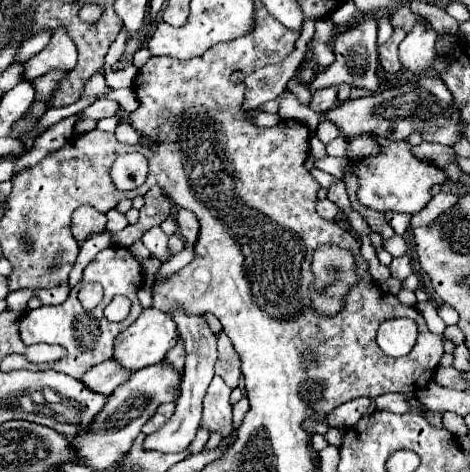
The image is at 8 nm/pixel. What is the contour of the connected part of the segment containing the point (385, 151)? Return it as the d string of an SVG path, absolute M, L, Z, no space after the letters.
M374 137L382 151L376 157L366 157L352 165L352 173L358 177L358 201L374 211L396 211L396 213L408 213L414 215L420 209L428 205L432 199L432 185L444 183L448 177L446 173L430 163L420 161L410 151L410 145L406 141L390 141L384 137Z

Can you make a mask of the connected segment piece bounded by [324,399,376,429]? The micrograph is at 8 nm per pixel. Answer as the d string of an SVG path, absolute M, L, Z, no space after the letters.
M352 399L352 401L336 407L332 413L328 413L324 417L324 423L328 427L344 429L344 427L354 425L360 417L364 417L366 413L372 413L374 409L376 409L376 405L372 399Z

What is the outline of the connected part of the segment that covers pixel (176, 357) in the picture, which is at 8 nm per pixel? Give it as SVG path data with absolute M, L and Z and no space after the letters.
M178 337L178 343L166 353L166 357L162 359L162 363L174 367L174 369L180 373L180 377L182 377L182 375L184 375L184 361L186 361L186 351L184 351L182 339Z

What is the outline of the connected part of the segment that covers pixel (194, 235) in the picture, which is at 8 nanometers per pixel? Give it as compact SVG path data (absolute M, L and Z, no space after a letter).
M180 209L178 217L176 217L176 223L178 223L178 231L184 237L184 241L188 245L194 245L198 241L198 229L200 229L200 223L198 223L196 215L192 211Z

